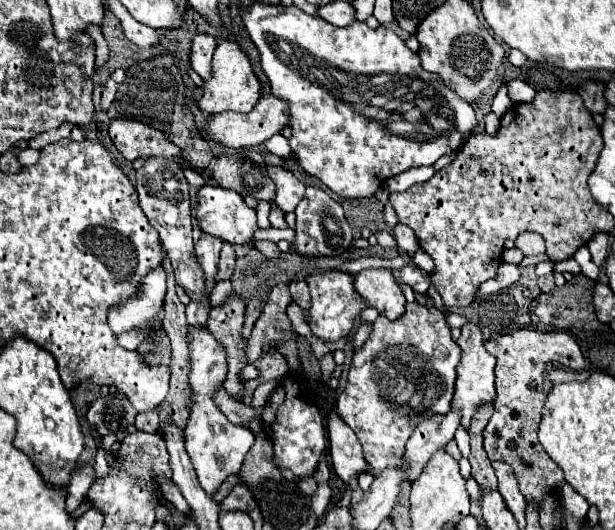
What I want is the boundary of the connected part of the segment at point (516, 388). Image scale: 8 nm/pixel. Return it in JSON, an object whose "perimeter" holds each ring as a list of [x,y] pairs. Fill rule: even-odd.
{"perimeter":[[[519,329],[511,335],[503,335],[495,341],[485,343],[487,351],[497,357],[495,367],[495,411],[483,431],[485,437],[485,451],[491,461],[505,461],[513,467],[515,477],[519,481],[519,489],[527,499],[533,499],[535,505],[541,503],[543,493],[555,491],[557,485],[563,481],[563,471],[555,465],[543,447],[537,441],[537,429],[541,421],[541,411],[545,403],[545,371],[547,365],[563,365],[561,361],[567,359],[567,365],[575,365],[575,371],[585,367],[583,353],[573,339],[573,335],[565,331],[535,331],[535,329]]]}

